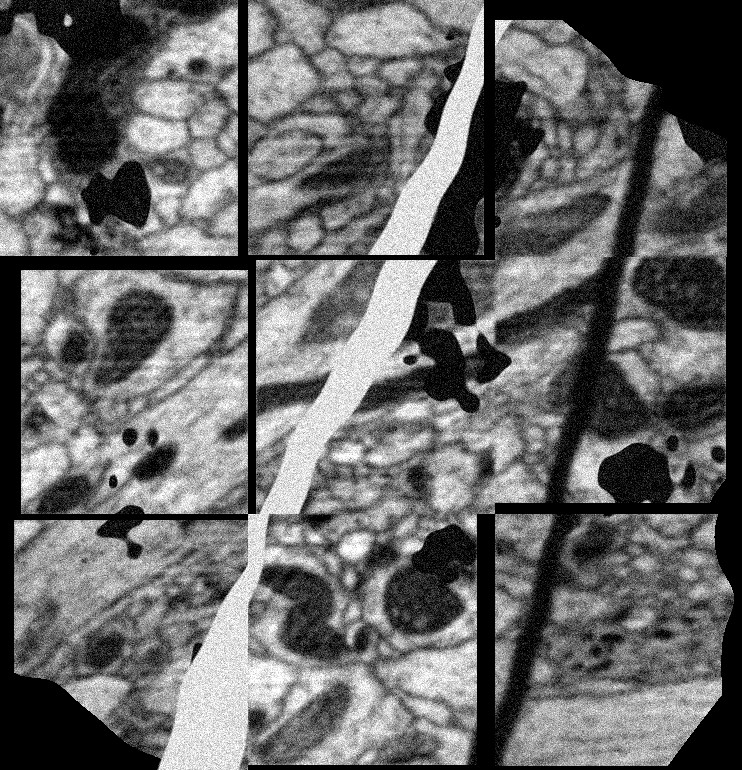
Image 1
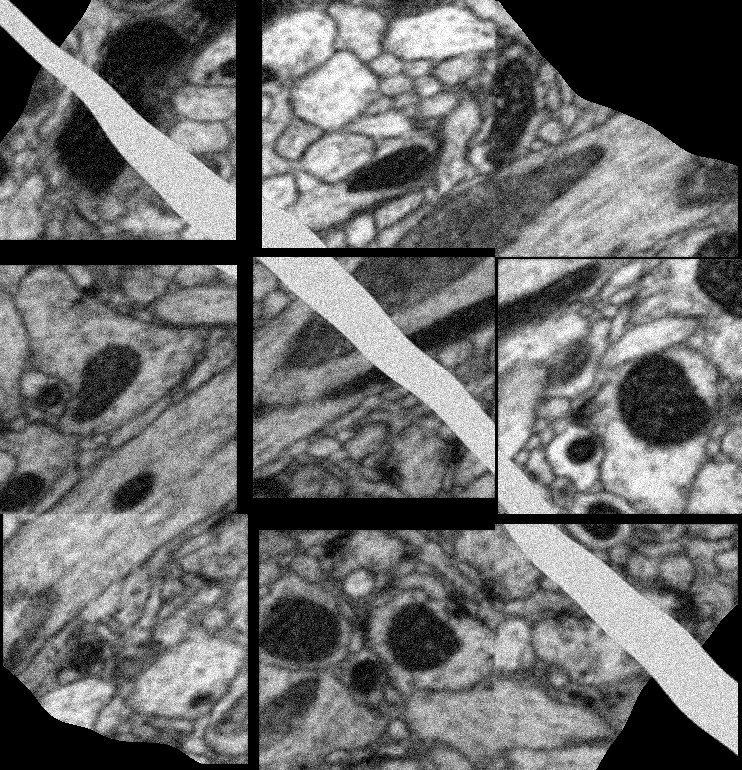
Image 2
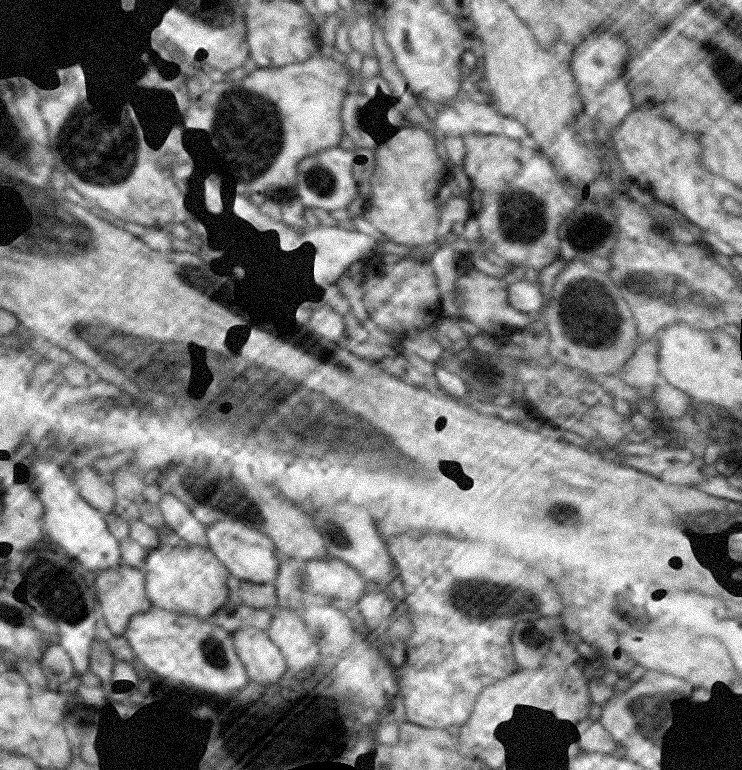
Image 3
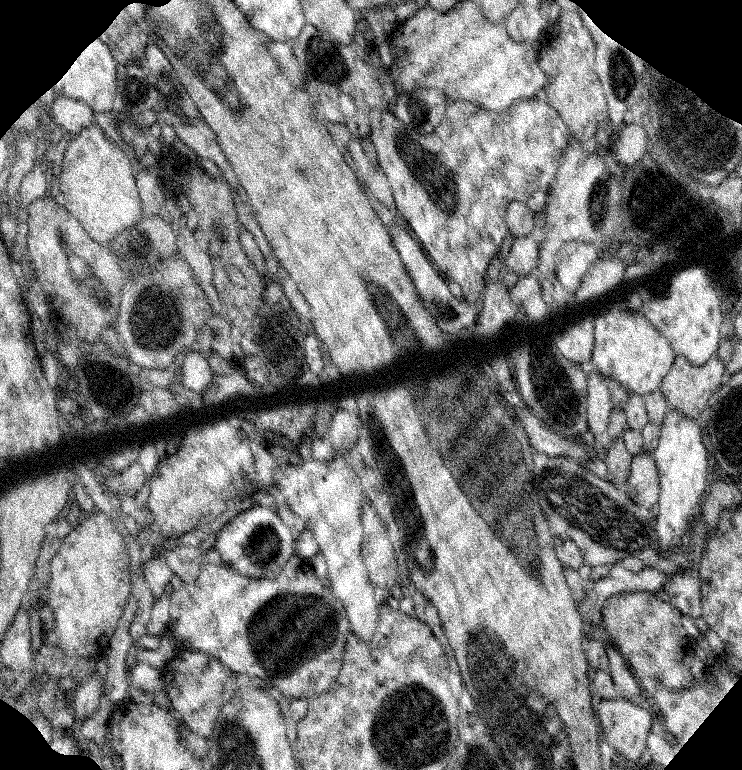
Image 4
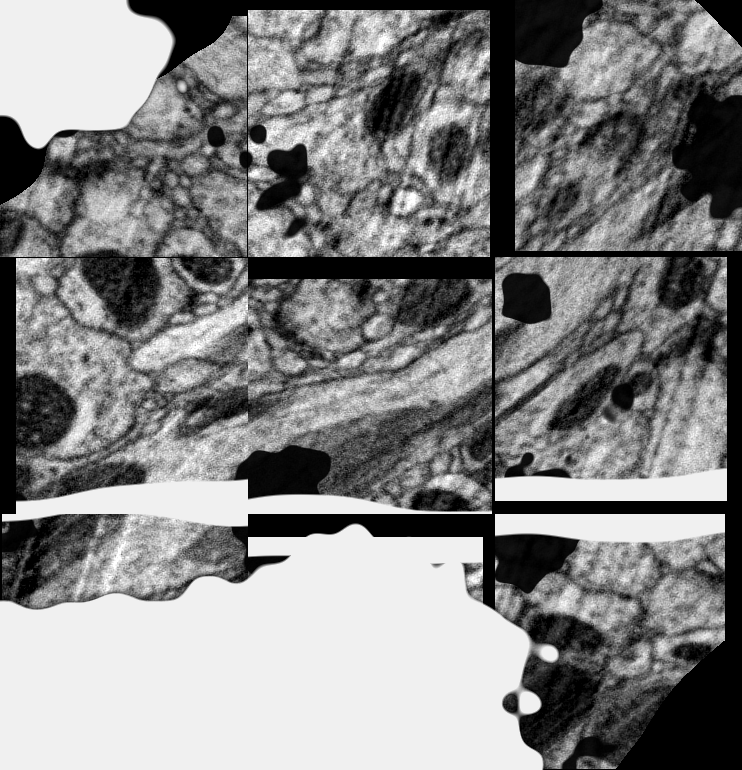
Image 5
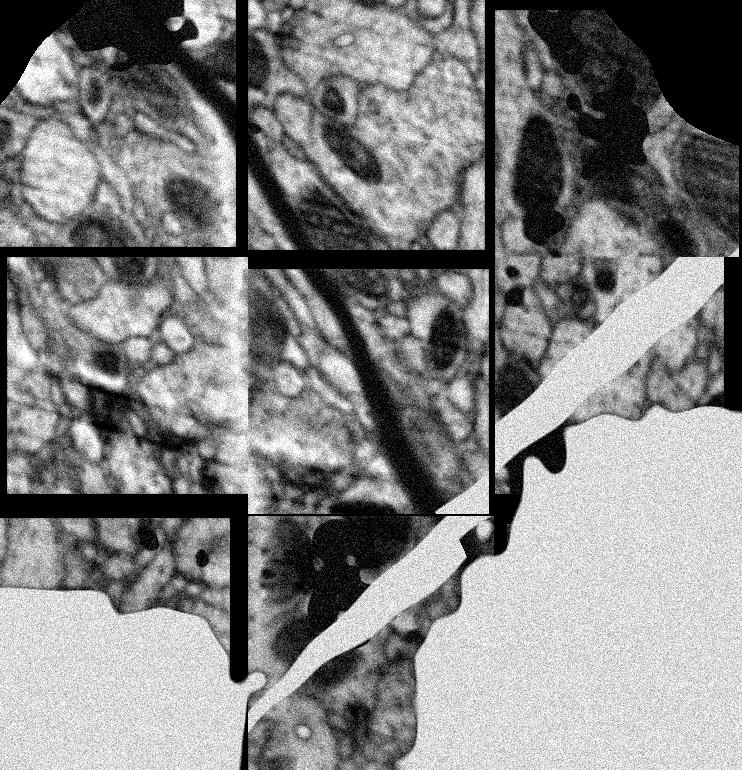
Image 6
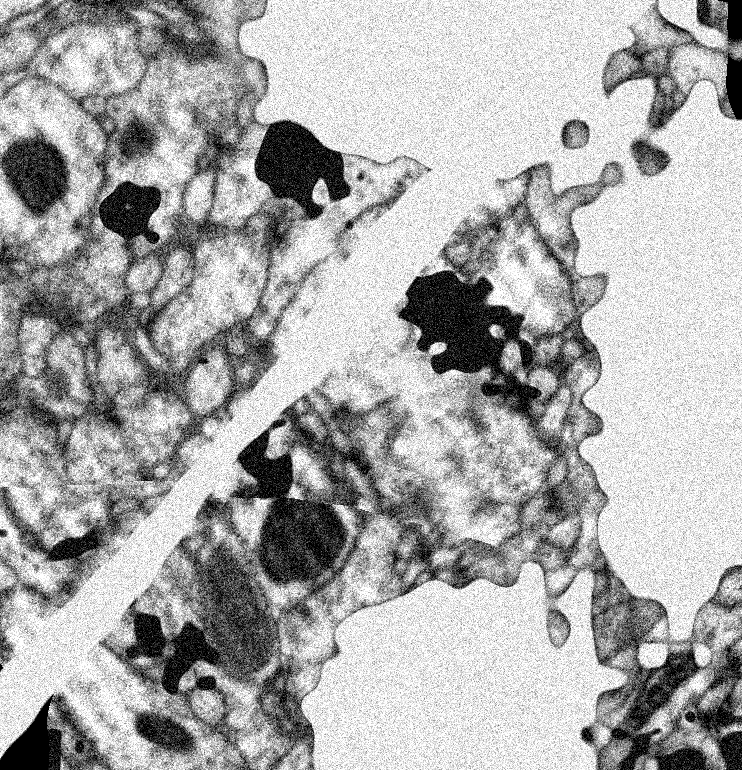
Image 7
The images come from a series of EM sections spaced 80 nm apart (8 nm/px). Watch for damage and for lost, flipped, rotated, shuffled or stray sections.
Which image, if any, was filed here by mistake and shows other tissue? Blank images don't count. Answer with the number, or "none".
7

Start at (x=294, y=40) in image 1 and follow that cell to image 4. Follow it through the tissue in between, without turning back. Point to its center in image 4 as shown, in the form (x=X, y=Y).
(x=686, y=387)

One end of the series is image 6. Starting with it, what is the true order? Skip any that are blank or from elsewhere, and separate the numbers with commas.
6, 5, 4, 3, 2, 1

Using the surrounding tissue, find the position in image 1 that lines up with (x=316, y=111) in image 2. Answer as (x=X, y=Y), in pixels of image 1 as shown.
(x=262, y=108)

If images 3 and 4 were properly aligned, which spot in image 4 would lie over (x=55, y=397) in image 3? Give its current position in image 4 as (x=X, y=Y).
(x=602, y=558)

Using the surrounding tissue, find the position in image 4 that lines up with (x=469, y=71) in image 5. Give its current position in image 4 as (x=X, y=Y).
(x=85, y=300)

